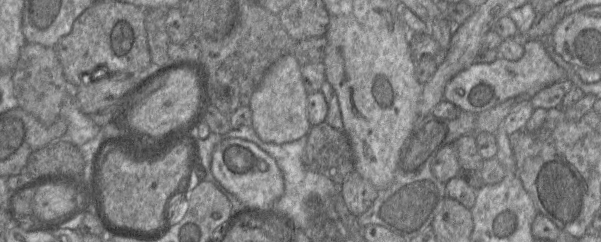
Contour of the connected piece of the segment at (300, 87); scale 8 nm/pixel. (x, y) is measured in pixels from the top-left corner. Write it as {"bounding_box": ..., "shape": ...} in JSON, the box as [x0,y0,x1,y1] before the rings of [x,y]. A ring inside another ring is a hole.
{"bounding_box":[252,54,311,144],"shape":[[[293,54],[285,55],[273,63],[252,94],[252,128],[266,143],[285,144],[307,135],[311,125],[307,115],[307,97],[301,75],[301,65]]]}

